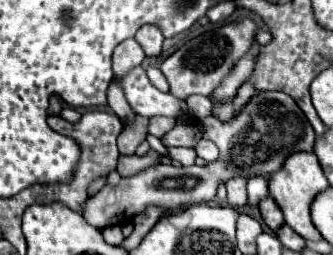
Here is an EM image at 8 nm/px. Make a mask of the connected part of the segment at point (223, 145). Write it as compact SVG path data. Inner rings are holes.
M266 91L250 99L250 103L230 121L220 121L216 117L206 117L200 121L204 139L214 141L220 147L220 159L208 163L206 167L192 165L182 169L182 165L152 165L136 175L122 177L118 185L104 185L94 197L88 197L82 207L82 217L96 229L108 225L122 225L132 221L134 215L142 213L148 205L162 205L166 209L180 209L196 203L208 203L216 197L216 187L220 181L228 181L234 175L270 175L282 167L288 155L296 151L312 151L316 141L314 129L310 127L306 115L300 107L280 91Z

